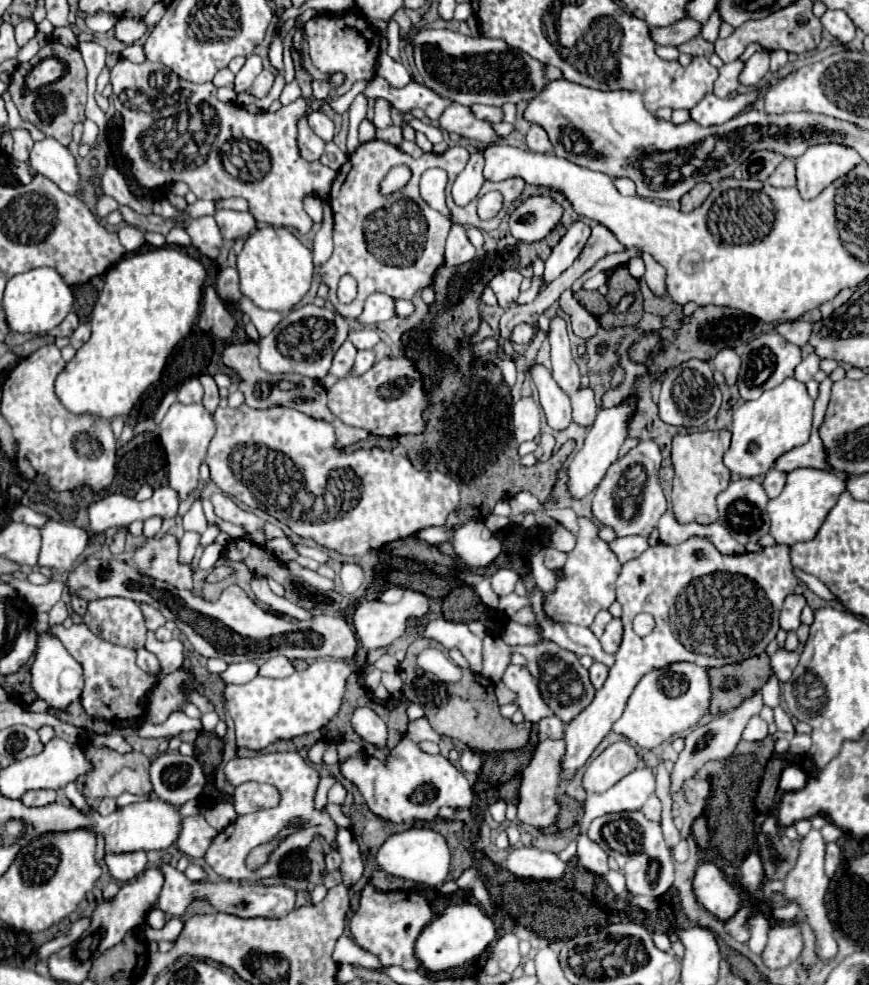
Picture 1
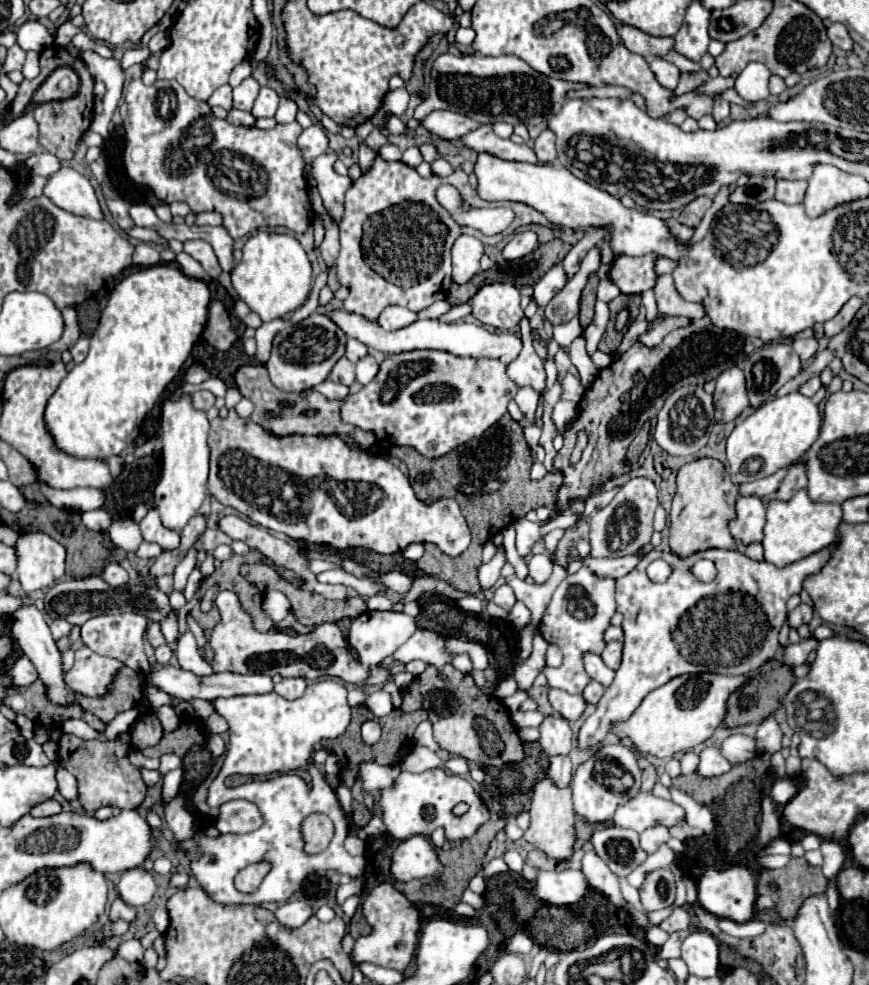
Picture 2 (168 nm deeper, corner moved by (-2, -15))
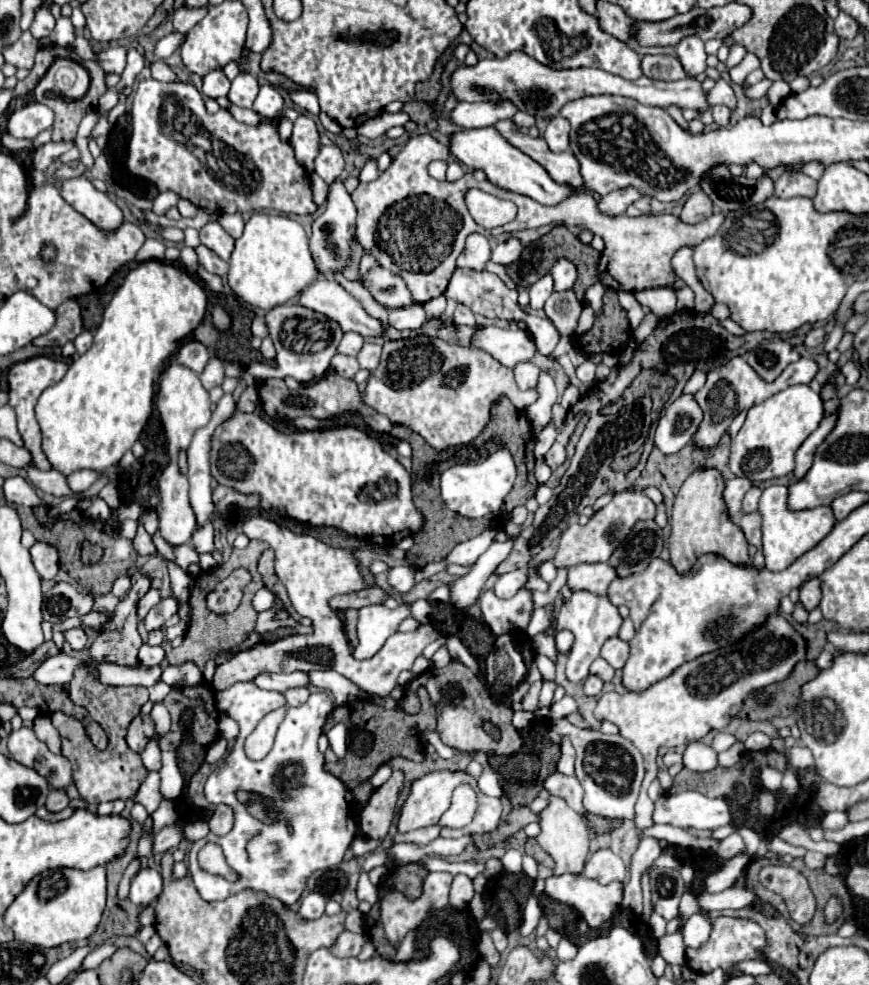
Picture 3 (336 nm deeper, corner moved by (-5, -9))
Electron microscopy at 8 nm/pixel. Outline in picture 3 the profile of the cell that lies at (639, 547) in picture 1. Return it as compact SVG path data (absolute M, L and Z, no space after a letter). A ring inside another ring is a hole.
M582 563L570 567L568 585L570 589L586 589L596 595L604 595L610 581L616 577L610 563Z

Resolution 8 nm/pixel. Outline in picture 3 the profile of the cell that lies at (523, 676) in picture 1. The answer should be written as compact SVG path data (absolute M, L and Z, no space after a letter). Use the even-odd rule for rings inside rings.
M562 735L562 741L560 741L558 771L564 773L564 775L572 775L574 773L574 747L570 745L570 739L566 735Z

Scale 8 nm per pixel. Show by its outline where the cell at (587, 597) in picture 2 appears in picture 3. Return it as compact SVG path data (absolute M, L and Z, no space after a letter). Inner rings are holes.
M572 591L570 597L564 599L556 617L556 631L568 629L574 635L574 645L570 649L568 663L566 663L566 677L570 683L578 683L588 677L590 663L600 655L600 647L604 645L604 641L608 637L618 635L620 625L622 625L622 617L618 615L618 609L610 603L606 595L594 597L594 593Z

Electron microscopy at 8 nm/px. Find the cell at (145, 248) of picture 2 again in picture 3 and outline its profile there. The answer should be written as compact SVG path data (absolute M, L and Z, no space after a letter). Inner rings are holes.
M146 239L146 243L140 247L138 255L136 255L136 261L142 263L142 261L150 261L150 259L156 259L156 261L164 261L164 243L158 241L158 239Z

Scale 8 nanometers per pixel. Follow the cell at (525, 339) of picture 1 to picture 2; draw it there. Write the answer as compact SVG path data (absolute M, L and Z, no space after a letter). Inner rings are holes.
M331 309L327 313L327 317L347 337L355 337L361 343L365 343L367 347L373 347L387 355L413 351L413 349L439 349L439 351L447 351L457 357L491 357L491 359L499 359L501 363L511 363L511 359L515 359L515 355L519 355L519 337L515 333L491 333L483 325L473 325L473 323L465 323L465 321L443 323L437 319L425 319L425 321L415 321L397 331L385 331L379 323L369 321L363 315L351 313L345 309Z

